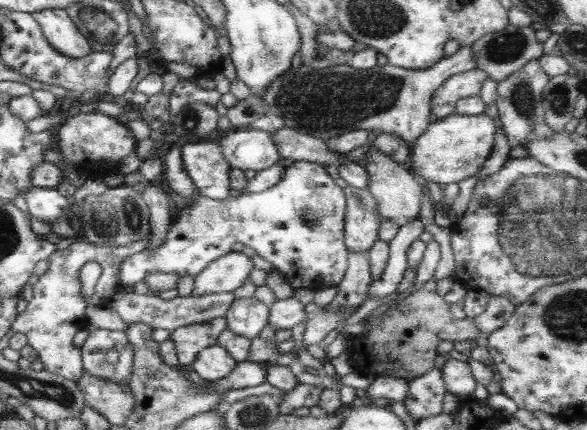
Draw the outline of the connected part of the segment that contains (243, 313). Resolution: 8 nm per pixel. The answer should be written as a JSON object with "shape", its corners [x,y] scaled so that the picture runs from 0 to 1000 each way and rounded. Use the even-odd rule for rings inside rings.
{"shape":[[[434,691],[402,693],[387,728],[388,760],[399,774],[426,788],[440,786],[458,753],[462,714]]]}

